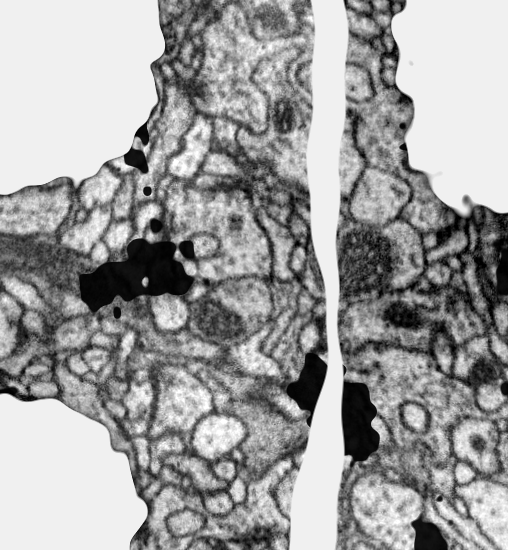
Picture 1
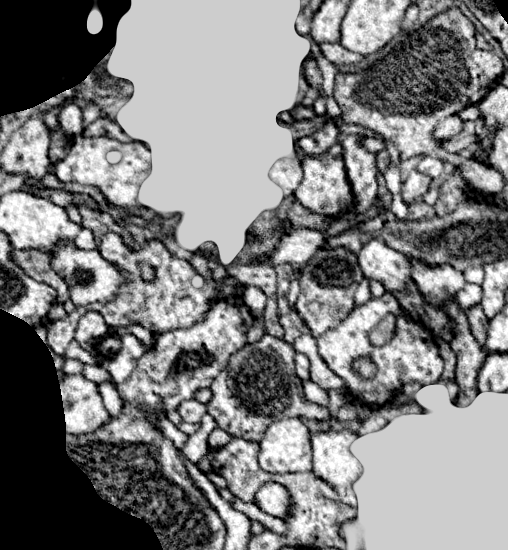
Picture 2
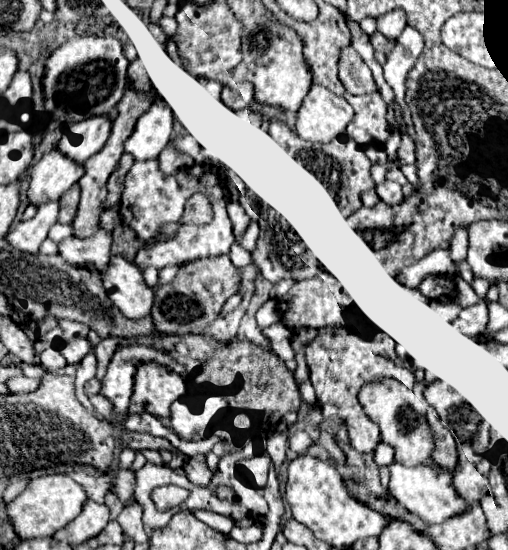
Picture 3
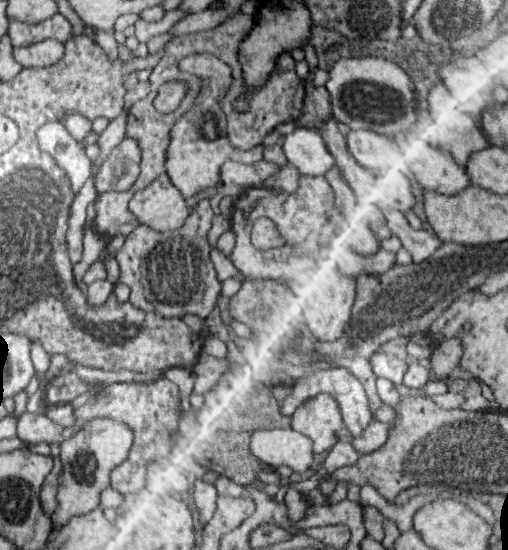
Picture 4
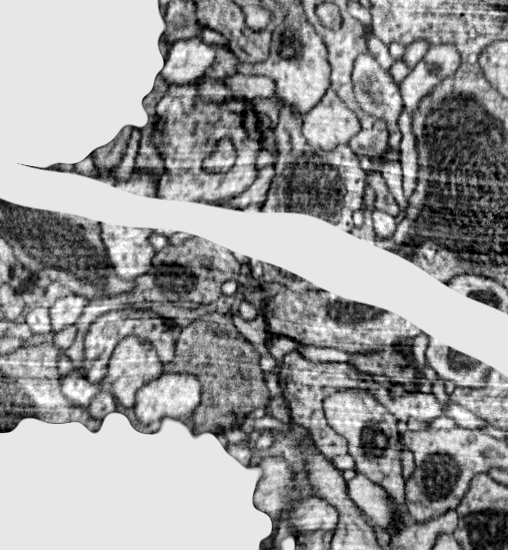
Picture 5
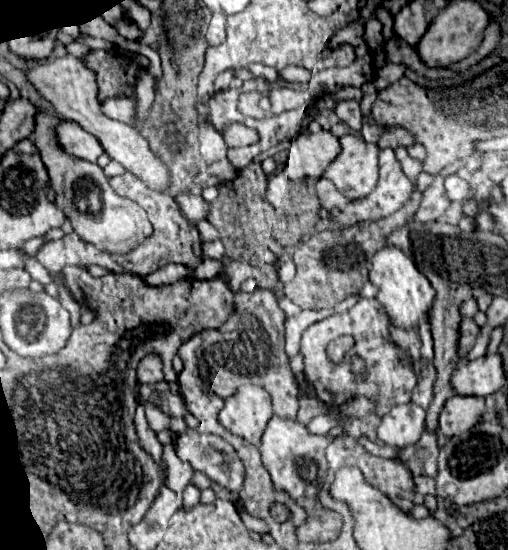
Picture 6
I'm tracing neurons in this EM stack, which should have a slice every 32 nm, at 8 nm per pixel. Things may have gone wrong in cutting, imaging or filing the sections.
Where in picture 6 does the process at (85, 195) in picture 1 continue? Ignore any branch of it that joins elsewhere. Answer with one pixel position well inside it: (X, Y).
(481, 376)

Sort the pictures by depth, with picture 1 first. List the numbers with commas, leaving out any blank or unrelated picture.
1, 2, 3, 4, 5, 6

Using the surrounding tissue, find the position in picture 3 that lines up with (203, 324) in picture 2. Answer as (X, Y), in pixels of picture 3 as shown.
(324, 316)

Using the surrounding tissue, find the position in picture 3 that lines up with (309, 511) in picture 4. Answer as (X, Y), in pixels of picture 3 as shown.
(186, 472)

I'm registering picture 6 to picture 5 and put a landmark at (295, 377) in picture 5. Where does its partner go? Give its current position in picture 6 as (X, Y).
(185, 244)

